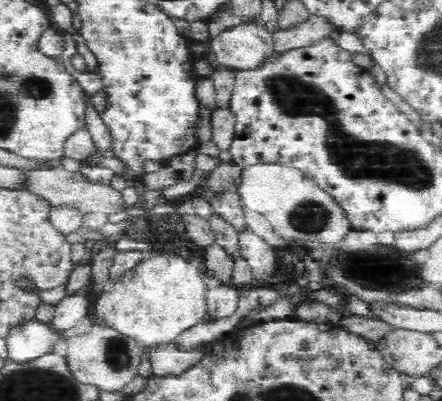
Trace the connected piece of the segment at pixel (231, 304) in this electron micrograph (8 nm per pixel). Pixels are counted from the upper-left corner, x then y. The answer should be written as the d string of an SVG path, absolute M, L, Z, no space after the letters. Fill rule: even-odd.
M221 283L212 289L207 289L207 312L212 320L232 317L239 308L239 300L242 294L236 286L230 283Z

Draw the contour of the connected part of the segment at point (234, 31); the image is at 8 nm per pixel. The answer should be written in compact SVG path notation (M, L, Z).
M257 22L243 23L210 40L220 68L255 71L275 54L273 35Z

